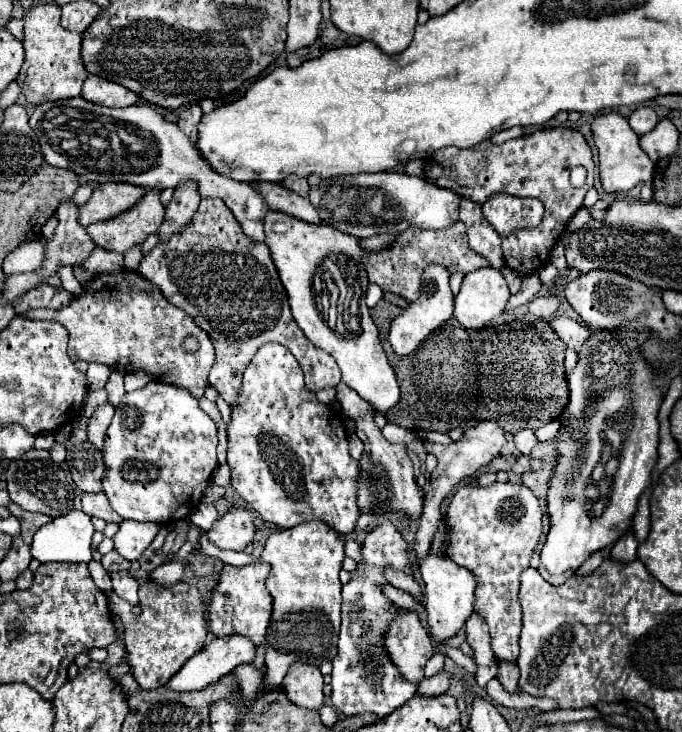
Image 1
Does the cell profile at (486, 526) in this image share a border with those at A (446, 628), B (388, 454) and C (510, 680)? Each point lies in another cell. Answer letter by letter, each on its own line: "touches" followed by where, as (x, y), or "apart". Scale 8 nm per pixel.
A: touches (471, 573)
B: apart
C: touches (506, 660)

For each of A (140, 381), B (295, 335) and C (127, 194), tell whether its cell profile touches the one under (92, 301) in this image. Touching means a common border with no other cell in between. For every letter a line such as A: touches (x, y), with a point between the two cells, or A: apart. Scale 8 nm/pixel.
A: touches (143, 371)
B: touches (187, 315)
C: apart

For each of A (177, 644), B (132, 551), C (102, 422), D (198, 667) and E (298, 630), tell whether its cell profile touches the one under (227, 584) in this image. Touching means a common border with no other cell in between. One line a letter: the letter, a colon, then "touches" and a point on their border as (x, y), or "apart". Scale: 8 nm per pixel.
A: touches (207, 618)
B: apart
C: apart
D: touches (239, 635)
E: touches (269, 595)

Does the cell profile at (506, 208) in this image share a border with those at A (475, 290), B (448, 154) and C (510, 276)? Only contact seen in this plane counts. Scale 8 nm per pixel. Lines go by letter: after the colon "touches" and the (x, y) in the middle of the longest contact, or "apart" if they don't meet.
A: apart
B: touches (520, 197)
C: apart

